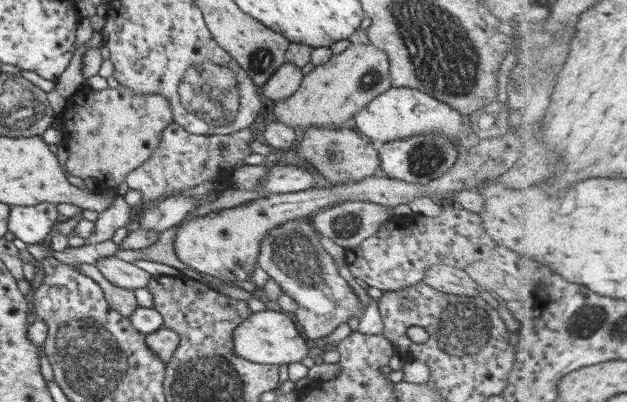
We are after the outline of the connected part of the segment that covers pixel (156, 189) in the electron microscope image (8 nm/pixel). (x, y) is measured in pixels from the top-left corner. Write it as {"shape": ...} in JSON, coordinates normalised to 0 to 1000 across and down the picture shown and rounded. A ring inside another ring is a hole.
{"shape":[[[273,301],[258,323],[255,353],[242,373],[239,393],[234,393],[220,418],[204,428],[198,458],[223,478],[223,502],[233,515],[268,485],[300,480],[308,463],[329,453],[341,435],[344,448],[360,455],[368,428],[386,413],[386,398],[402,381],[396,356],[405,346],[405,331],[397,318],[365,336],[311,336],[297,328],[285,308]]]}

